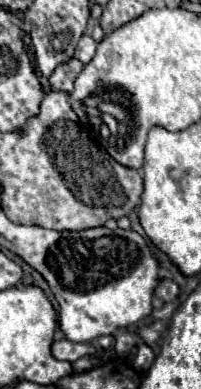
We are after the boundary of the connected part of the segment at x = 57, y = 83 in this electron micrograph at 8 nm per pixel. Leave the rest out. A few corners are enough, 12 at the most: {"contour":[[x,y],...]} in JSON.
{"contour":[[78,59],[60,63],[48,77],[52,89],[70,93],[82,71]]}

